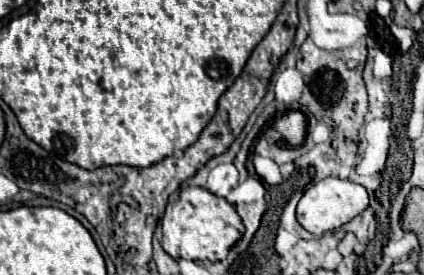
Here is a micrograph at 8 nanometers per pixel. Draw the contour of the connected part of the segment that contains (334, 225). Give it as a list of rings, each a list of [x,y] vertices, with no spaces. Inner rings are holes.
[[[329,176],[329,178],[319,180],[317,184],[313,184],[311,188],[305,190],[303,198],[297,204],[297,220],[307,232],[321,236],[327,230],[341,228],[343,224],[353,220],[357,214],[361,214],[367,206],[369,206],[369,196],[363,186],[349,182],[349,180]]]

